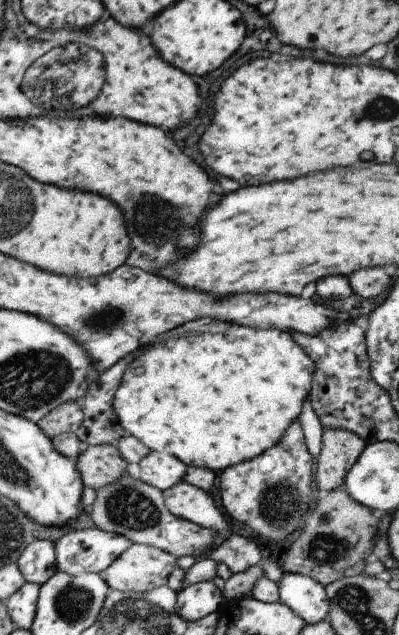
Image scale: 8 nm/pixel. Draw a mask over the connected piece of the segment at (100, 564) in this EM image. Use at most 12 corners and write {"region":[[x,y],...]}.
{"region":[[97,528],[55,540],[55,570],[105,570],[133,542]]}

